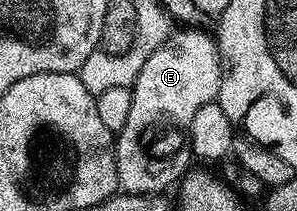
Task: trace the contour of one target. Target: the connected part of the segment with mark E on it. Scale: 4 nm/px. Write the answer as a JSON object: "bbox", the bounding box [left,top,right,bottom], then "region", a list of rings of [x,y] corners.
{"bbox":[115,30,222,194],"region":[[[175,30],[164,45],[144,61],[144,69],[140,69],[140,77],[136,77],[132,109],[115,140],[118,183],[125,194],[159,194],[170,183],[175,184],[187,168],[187,152],[178,152],[185,148],[186,130],[200,105],[217,100],[218,86],[222,84],[218,44],[211,32],[209,35],[202,30]]]}

